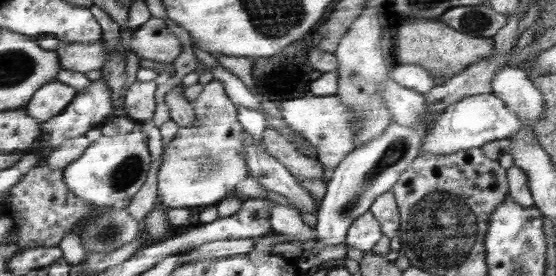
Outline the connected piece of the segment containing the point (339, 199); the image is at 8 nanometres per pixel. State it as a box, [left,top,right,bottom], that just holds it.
[314,120,431,245]

